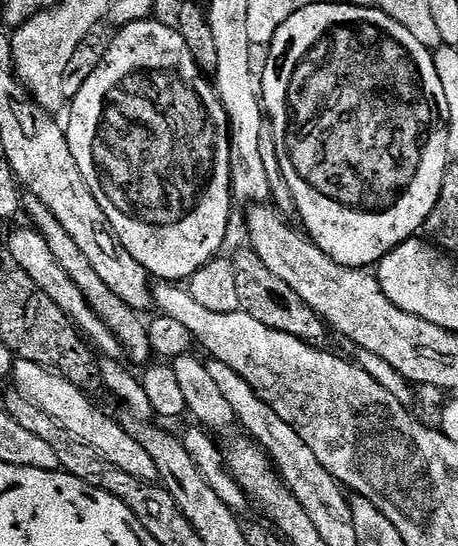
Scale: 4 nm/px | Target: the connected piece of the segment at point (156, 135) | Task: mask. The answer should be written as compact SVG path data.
M154 20L133 21L117 30L119 33L111 39L110 45L108 41L105 46L100 67L92 71L88 83L84 83L84 87L80 87L80 91L69 102L70 118L64 121L64 128L72 159L76 159L76 167L80 167L84 183L88 183L88 191L92 191L96 203L100 203L100 211L104 211L106 224L118 238L118 244L128 251L128 255L132 255L132 259L136 259L136 263L146 268L151 278L162 283L186 283L196 271L200 271L200 267L221 254L218 252L221 251L222 244L226 241L226 232L230 229L230 135L222 100L218 98L215 86L193 61L179 30L173 24L165 25L162 21Z

